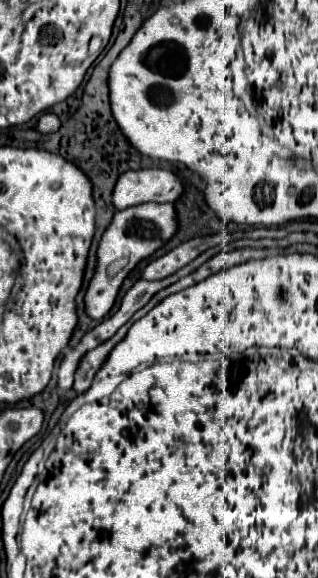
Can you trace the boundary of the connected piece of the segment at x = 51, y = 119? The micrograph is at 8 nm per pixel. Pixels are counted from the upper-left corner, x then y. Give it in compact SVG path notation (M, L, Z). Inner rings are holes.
M52 112L44 114L44 116L38 120L38 130L40 130L42 134L50 134L50 132L56 132L58 128L60 128L60 118L58 118L56 114L52 114Z

